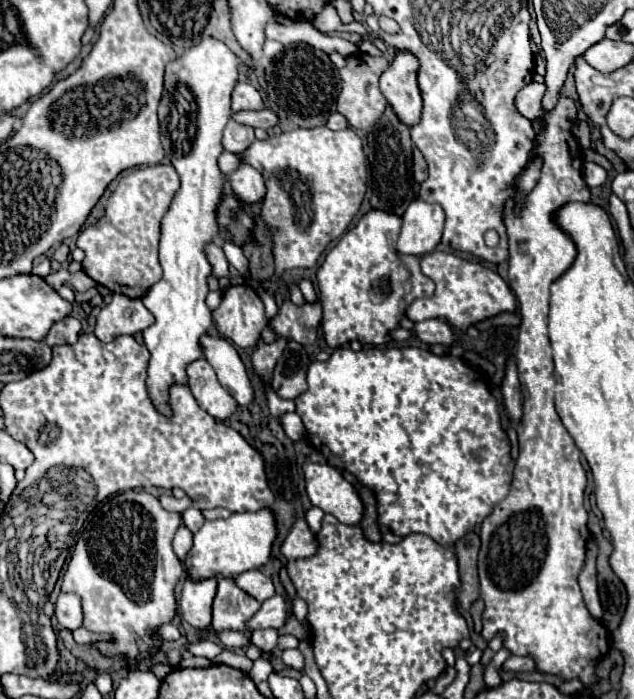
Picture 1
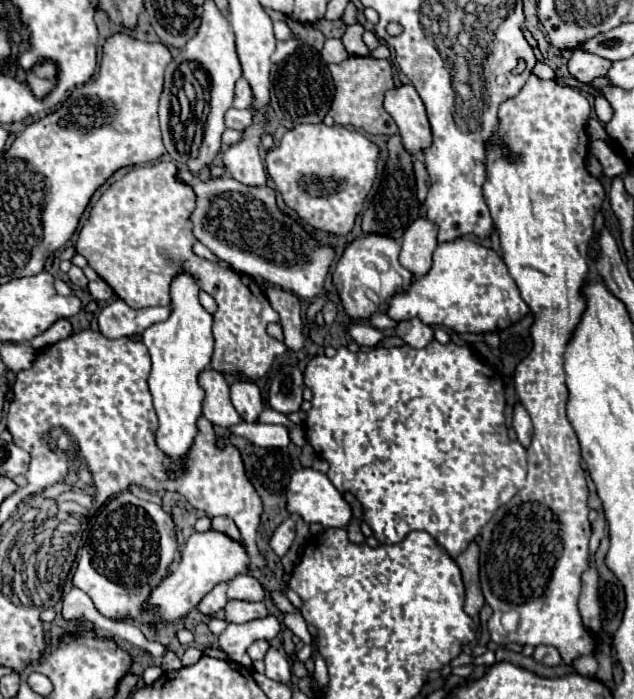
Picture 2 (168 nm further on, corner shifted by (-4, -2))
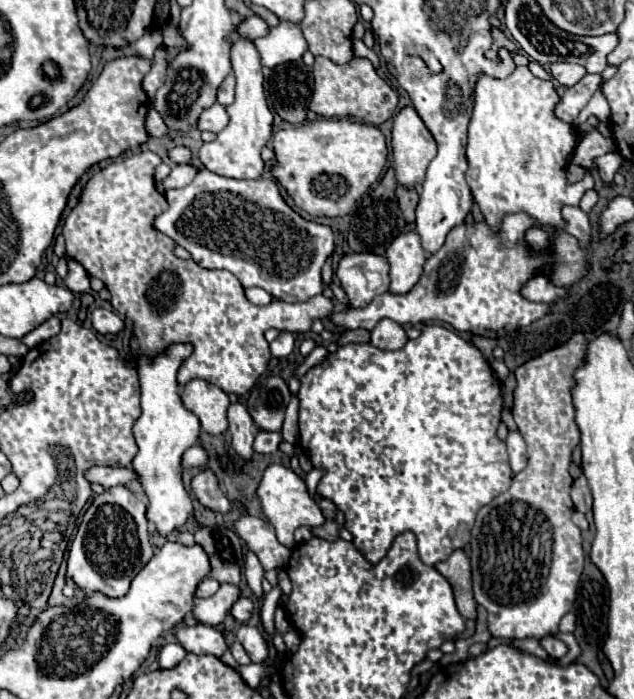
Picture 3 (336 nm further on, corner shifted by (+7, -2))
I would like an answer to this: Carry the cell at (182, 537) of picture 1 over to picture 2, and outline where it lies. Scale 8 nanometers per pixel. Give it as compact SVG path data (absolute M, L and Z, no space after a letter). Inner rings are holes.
M222 582L222 584L218 584L218 586L214 586L202 600L200 600L200 604L198 604L198 610L202 612L202 614L216 614L218 610L222 610L224 606L226 606L226 588L228 588L228 584L226 582Z

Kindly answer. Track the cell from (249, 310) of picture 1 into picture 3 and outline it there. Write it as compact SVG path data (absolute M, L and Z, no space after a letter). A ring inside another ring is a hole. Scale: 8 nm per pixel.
M141 150L139 154L113 160L109 166L99 170L85 186L77 206L65 220L63 236L67 242L67 256L77 260L89 276L95 276L105 282L105 288L111 292L111 306L115 312L127 316L135 324L135 338L131 348L135 354L157 354L165 350L171 342L191 342L193 354L181 364L177 380L183 386L193 378L207 380L227 394L245 394L253 388L257 378L265 372L272 358L269 344L263 338L263 332L270 328L289 330L291 333L306 334L311 330L315 318L325 318L331 314L333 304L323 294L317 294L301 304L289 304L283 300L271 300L267 306L255 306L245 298L241 282L227 270L209 270L201 268L193 260L181 260L173 254L175 242L153 228L153 222L163 214L169 204L165 196L155 186L155 168L163 160L151 152Z

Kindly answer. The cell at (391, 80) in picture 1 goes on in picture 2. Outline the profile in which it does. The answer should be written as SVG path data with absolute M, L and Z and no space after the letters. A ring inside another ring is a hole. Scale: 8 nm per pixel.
M412 84L386 92L386 112L396 120L402 144L410 154L422 154L432 146L432 130L426 118L424 102Z

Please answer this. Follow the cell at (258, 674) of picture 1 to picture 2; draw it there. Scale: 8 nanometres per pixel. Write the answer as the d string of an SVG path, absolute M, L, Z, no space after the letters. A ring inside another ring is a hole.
M256 640L256 642L248 648L248 654L250 654L252 660L262 660L268 648L270 648L270 642L266 642L266 640Z

